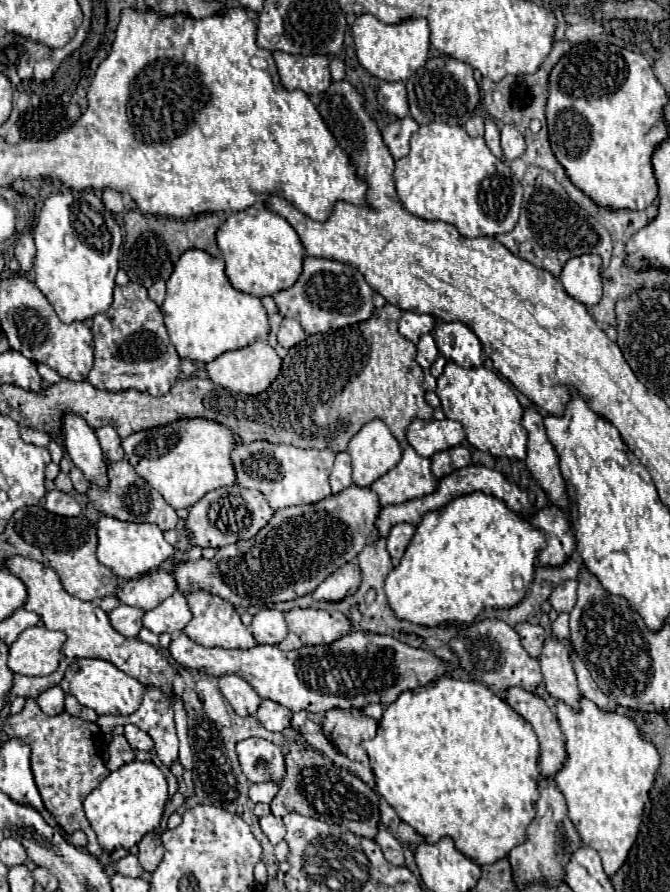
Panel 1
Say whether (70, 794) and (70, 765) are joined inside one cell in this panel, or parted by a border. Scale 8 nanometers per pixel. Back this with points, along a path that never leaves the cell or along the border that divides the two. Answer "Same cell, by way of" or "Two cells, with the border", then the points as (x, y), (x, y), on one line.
Same cell, by way of (74, 780)

